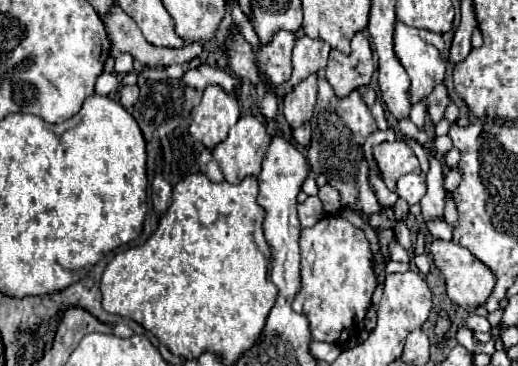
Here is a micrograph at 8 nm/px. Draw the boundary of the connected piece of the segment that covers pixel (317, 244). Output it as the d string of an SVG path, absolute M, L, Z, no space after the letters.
M326 215L314 227L302 229L300 253L302 289L294 297L292 309L308 317L312 341L344 343L356 337L364 327L364 315L376 287L368 239L344 217Z

